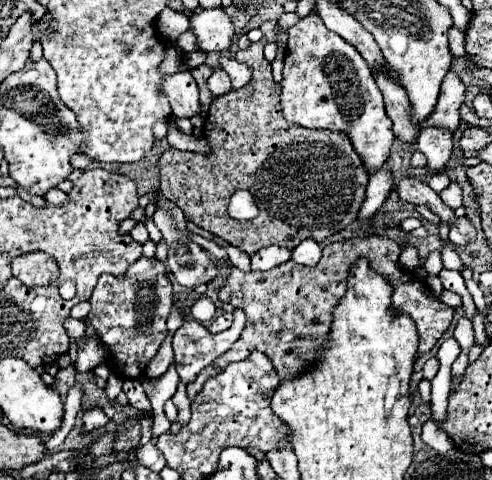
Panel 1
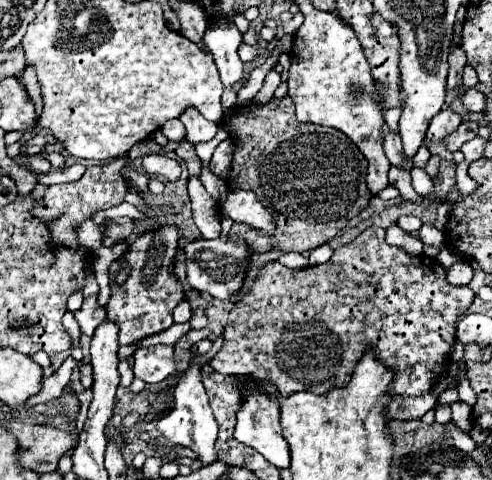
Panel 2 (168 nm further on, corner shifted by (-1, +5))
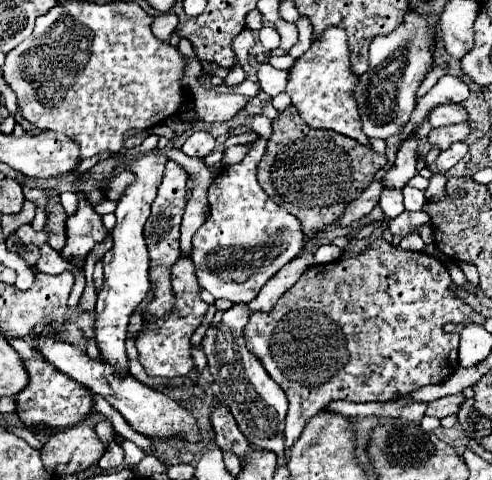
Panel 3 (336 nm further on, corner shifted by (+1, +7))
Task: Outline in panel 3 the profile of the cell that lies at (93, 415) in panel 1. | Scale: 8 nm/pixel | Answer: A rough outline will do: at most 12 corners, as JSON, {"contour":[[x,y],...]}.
{"contour":[[166,155],[130,161],[94,309],[102,361],[128,371],[132,311],[150,291],[142,237]]}

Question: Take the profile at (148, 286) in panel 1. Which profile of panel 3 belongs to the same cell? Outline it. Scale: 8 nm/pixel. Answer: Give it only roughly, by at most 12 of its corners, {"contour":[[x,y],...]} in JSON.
{"contour":[[166,163],[144,239],[154,297],[142,319],[174,309],[170,265],[180,257],[188,173]]}

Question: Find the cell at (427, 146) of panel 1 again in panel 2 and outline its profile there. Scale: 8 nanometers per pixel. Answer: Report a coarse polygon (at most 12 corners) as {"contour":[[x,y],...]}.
{"contour":[[444,107],[430,121],[426,137],[442,141],[462,123],[462,117]]}

